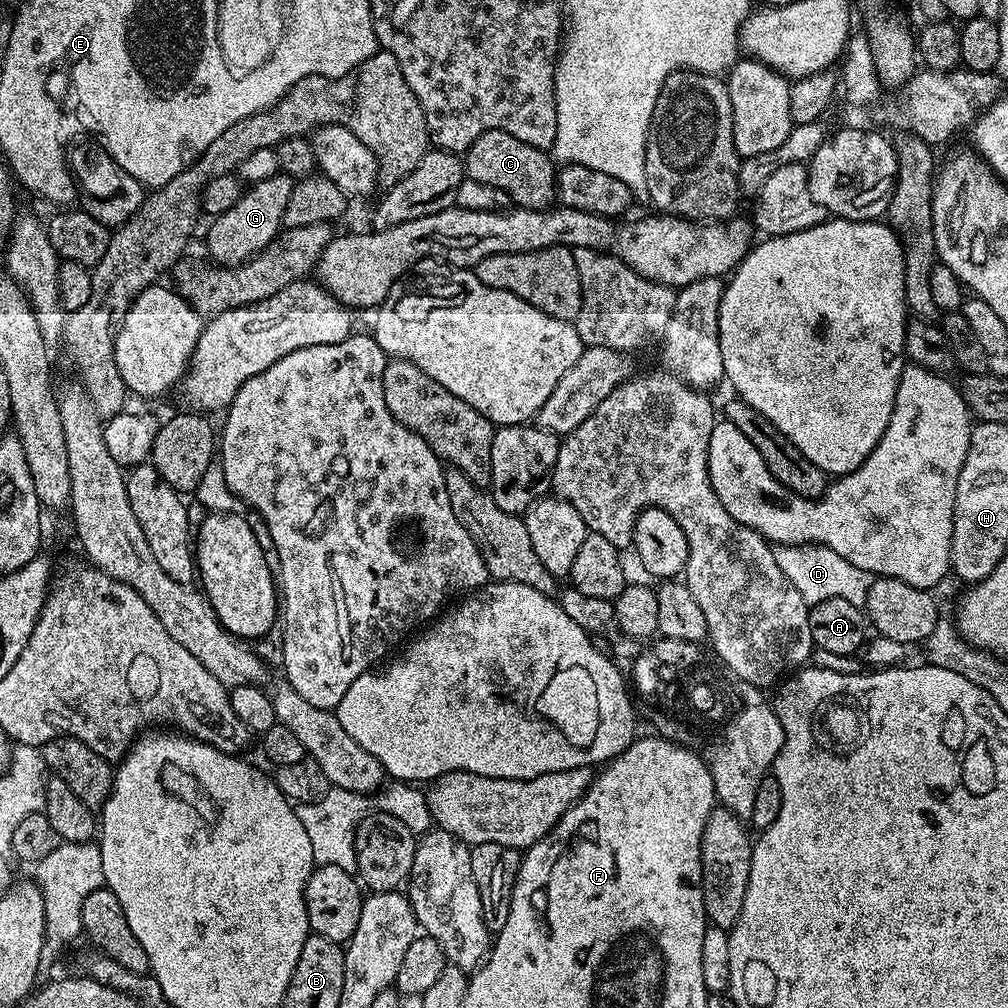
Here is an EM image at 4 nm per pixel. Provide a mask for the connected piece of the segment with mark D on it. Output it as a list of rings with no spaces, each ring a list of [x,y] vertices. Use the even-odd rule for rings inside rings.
[[[781,544],[773,547],[772,553],[790,586],[802,594],[809,606],[826,602],[826,598],[846,598],[846,602],[863,605],[874,579],[871,572],[858,570],[854,562],[846,562],[839,554],[834,554],[821,544]]]

